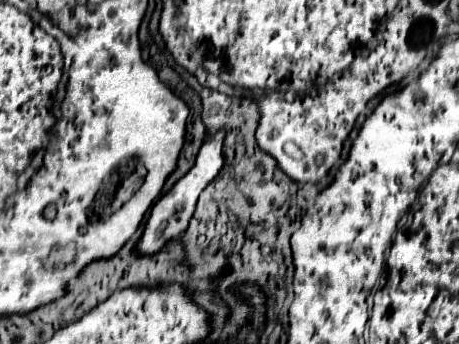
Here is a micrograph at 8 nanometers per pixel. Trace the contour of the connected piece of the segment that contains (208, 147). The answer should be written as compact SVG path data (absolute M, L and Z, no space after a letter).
M219 130L215 134L211 134L203 146L201 146L201 152L197 156L197 162L195 166L153 206L153 214L147 222L147 228L145 228L145 234L143 238L139 240L139 246L137 250L141 254L155 254L157 250L161 250L165 246L165 242L181 232L187 230L187 224L195 212L195 204L197 204L197 198L199 194L207 188L207 184L221 172L223 168L223 162L225 162L225 154L223 154L223 140L225 140L225 130Z

